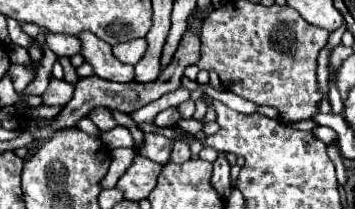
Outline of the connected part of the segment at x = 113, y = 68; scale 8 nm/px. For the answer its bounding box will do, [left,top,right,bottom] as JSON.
[79,33,135,83]

